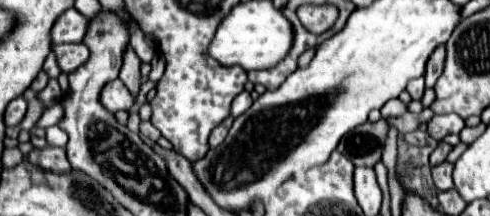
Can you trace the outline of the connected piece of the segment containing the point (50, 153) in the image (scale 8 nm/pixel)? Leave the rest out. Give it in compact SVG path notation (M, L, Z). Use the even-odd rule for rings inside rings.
M61 147L33 149L27 155L27 159L29 159L29 163L35 163L35 167L41 167L45 171L53 171L53 173L69 173L71 171L65 149L61 149Z

